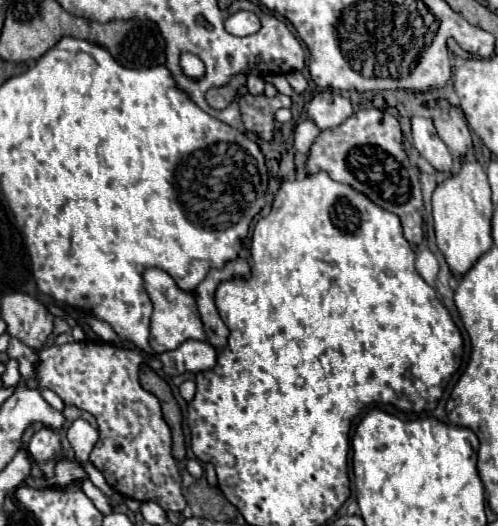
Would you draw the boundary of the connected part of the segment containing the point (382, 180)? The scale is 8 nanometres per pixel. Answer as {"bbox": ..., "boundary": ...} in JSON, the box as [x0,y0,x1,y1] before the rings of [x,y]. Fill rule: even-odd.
{"bbox":[305,107,423,245],"boundary":[[[375,107],[355,111],[339,127],[321,131],[309,149],[305,163],[307,175],[327,171],[333,181],[351,185],[355,191],[369,197],[377,207],[395,213],[401,219],[403,235],[411,245],[419,245],[423,239],[423,219],[417,209],[421,209],[421,187],[419,173],[411,167],[407,153],[401,143],[399,121]]]}

